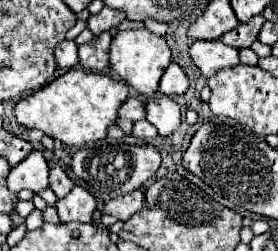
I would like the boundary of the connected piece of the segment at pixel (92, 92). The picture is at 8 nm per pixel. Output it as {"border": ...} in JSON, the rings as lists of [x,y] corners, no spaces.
{"border":[[[68,70],[58,76],[46,88],[22,98],[16,108],[16,120],[24,128],[36,128],[48,134],[54,140],[60,140],[66,146],[80,146],[86,142],[96,142],[106,138],[108,128],[116,124],[118,110],[128,98],[128,86],[106,74]]]}

